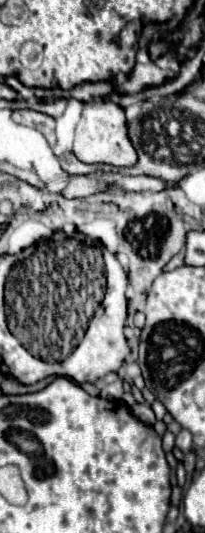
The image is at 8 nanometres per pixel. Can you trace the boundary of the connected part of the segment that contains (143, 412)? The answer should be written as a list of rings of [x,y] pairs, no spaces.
[[[136,403],[136,405],[132,405],[130,407],[132,409],[132,415],[136,417],[136,419],[140,419],[142,423],[146,423],[146,425],[154,425],[154,413],[152,413],[152,409],[150,409],[150,405],[140,405],[140,403]]]

